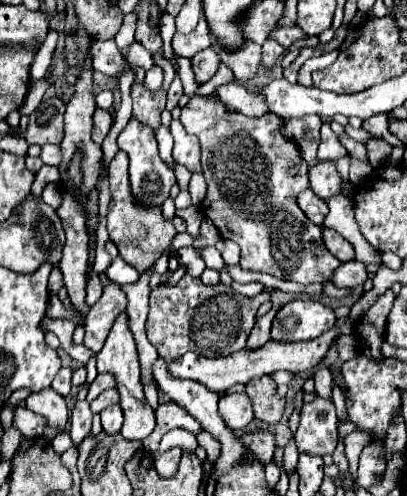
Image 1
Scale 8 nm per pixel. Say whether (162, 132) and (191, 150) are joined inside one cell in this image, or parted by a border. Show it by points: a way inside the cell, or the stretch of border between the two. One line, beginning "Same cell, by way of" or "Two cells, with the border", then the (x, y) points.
Two cells, with the border (170, 128), (171, 135), (174, 139), (174, 147), (172, 154), (174, 160), (178, 164)

